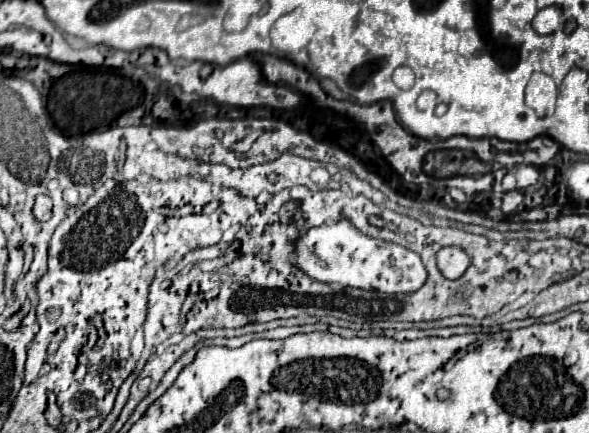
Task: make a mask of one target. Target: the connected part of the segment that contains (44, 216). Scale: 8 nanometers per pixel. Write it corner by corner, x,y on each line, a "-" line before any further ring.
39,195
35,199
35,207
33,207
33,213
39,221
49,221
51,219
51,209
53,209
53,203
47,195

